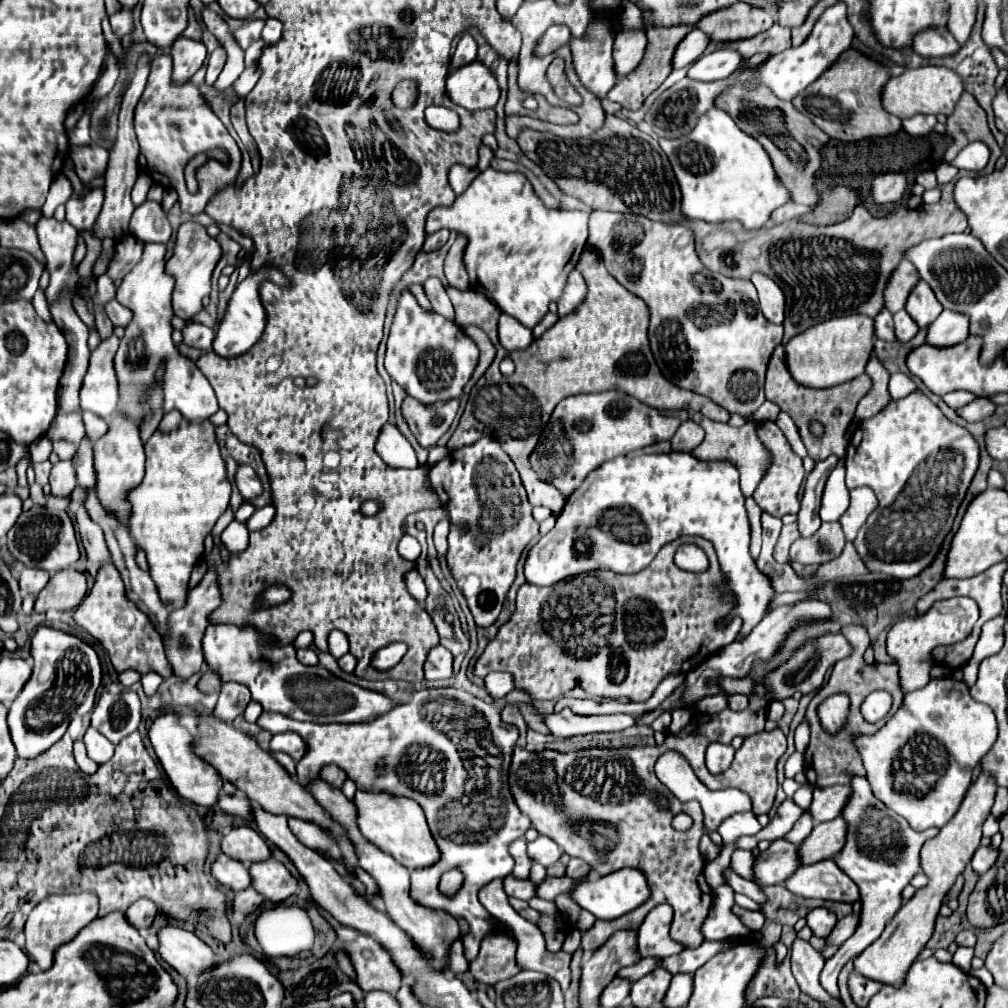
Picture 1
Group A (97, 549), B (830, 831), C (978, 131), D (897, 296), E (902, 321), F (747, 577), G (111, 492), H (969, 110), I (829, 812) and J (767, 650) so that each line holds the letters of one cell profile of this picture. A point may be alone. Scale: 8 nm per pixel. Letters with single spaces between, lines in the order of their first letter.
A
B
C H
D
E
F
G
I
J

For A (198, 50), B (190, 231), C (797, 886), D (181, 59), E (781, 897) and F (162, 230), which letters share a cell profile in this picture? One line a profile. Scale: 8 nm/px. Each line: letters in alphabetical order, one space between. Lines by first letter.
A D
B
C
E
F

